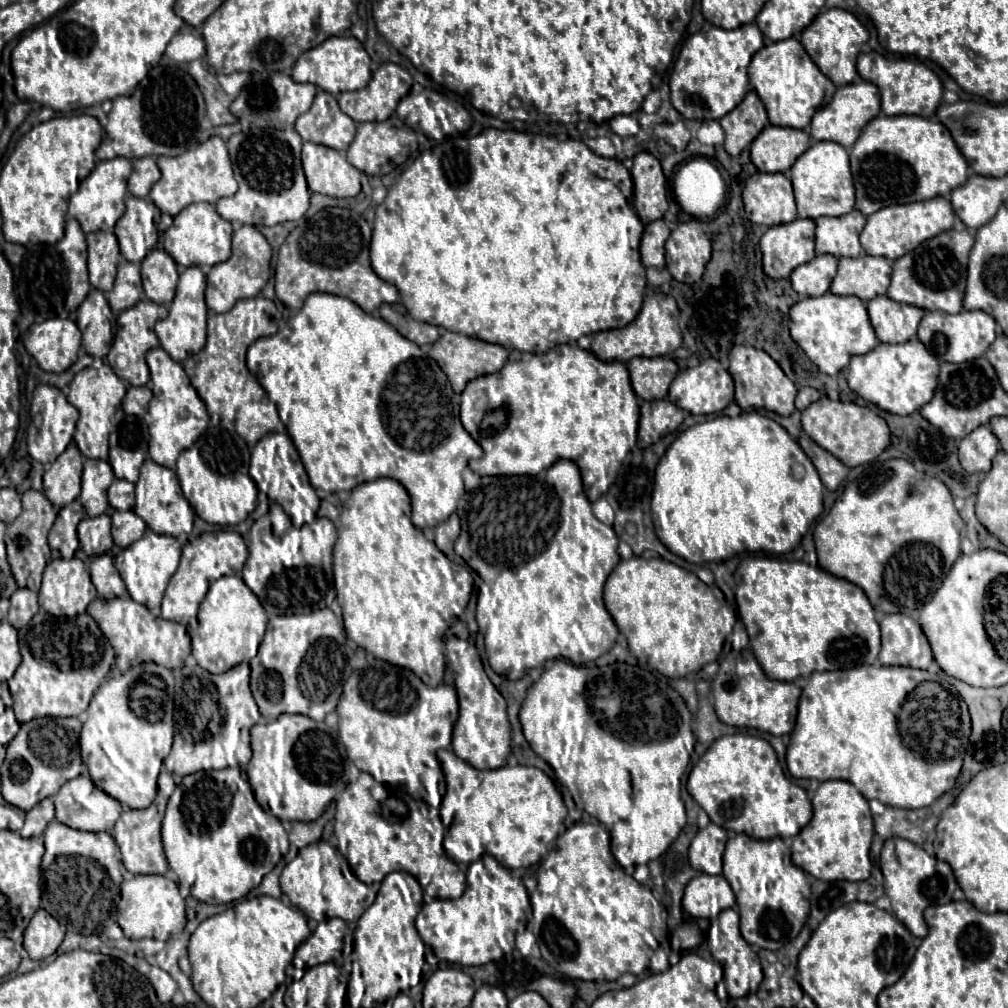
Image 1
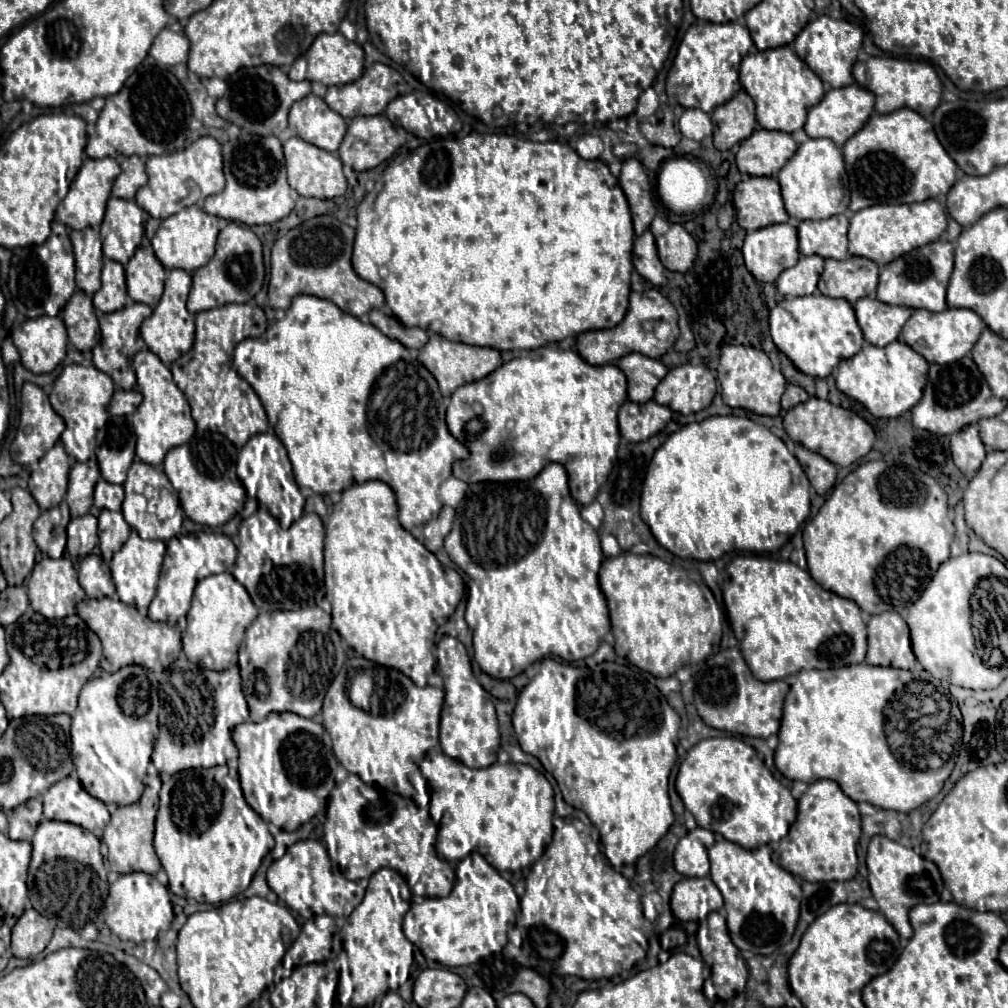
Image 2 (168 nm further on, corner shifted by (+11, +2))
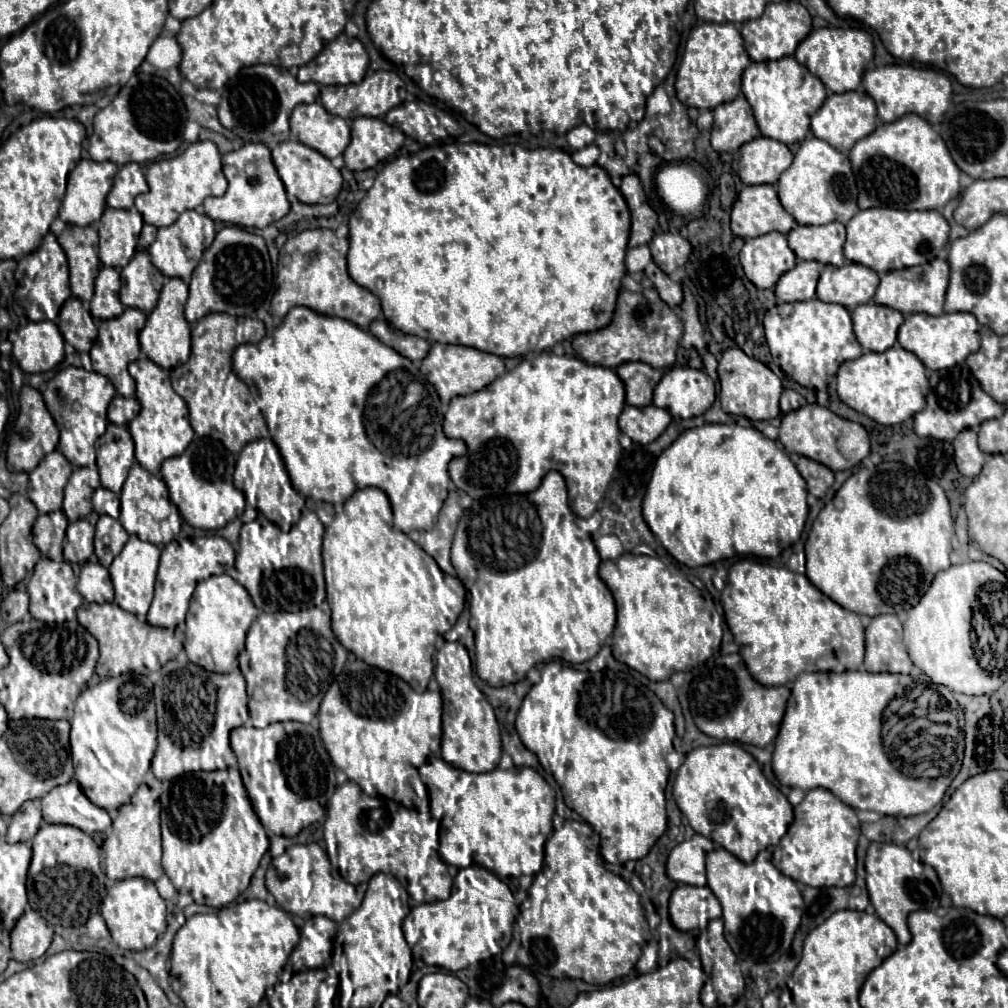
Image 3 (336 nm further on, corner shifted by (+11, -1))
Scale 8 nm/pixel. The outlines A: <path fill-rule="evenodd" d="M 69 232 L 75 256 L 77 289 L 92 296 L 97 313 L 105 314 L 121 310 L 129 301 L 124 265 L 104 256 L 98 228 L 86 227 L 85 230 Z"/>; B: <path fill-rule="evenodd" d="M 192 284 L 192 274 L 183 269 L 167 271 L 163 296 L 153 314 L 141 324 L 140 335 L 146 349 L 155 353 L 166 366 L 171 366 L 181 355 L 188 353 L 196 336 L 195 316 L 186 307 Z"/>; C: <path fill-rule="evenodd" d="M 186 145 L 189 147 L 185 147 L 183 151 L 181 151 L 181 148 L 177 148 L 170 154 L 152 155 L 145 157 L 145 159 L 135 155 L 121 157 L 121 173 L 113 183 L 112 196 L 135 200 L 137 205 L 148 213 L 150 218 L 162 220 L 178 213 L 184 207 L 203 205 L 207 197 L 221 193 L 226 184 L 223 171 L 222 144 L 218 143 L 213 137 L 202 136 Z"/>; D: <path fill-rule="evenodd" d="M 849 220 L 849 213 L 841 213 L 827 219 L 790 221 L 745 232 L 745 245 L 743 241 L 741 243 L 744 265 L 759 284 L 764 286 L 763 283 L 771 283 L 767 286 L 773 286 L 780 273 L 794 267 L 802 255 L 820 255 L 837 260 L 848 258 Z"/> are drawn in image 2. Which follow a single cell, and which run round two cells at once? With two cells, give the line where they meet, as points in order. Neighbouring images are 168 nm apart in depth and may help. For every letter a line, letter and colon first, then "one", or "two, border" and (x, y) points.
A: two, border (105, 257), (100, 274), (101, 284), (92, 296)
B: one
C: two, border (145, 159), (147, 181), (136, 191), (135, 199)
D: two, border (795, 223), (798, 250), (802, 254)

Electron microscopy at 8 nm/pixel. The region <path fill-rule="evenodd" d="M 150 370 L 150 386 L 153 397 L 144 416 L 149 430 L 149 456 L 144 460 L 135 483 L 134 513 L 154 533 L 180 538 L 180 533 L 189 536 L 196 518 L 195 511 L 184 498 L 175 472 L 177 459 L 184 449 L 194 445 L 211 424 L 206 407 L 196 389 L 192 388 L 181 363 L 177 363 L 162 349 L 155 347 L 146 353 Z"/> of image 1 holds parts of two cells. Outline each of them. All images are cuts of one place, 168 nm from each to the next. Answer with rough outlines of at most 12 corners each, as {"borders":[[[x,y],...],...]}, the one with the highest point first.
{"borders":[[[146,353],[149,458],[175,470],[211,424],[181,363]],[[144,460],[133,511],[154,533],[189,536],[197,516],[175,470]]]}

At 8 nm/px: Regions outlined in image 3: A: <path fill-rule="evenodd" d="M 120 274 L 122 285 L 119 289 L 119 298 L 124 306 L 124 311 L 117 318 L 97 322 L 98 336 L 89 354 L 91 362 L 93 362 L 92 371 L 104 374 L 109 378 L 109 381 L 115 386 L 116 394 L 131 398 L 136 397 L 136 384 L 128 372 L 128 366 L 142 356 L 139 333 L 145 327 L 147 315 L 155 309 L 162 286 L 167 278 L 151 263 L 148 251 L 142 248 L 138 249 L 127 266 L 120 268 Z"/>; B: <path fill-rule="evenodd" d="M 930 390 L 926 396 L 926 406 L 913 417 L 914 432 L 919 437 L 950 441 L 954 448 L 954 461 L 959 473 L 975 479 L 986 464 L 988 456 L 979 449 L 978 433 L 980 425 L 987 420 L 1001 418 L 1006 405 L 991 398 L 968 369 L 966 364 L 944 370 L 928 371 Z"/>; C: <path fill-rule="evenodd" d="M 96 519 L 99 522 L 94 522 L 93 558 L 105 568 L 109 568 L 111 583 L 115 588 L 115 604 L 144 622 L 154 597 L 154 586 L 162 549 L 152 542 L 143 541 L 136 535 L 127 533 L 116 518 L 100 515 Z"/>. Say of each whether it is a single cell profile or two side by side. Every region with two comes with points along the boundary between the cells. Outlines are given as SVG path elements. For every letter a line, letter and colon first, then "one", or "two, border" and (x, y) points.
A: two, border (124, 307), (136, 307), (146, 315)
B: two, border (976, 430), (973, 428), (963, 429), (950, 441)
C: two, border (130, 535), (120, 551), (109, 567)

